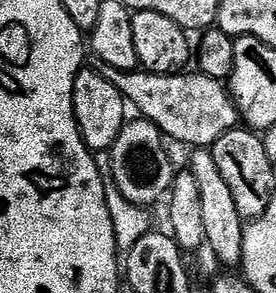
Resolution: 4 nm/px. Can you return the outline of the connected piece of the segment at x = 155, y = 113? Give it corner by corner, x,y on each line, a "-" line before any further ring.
100,60
94,61
93,70
113,85
128,103
133,102
140,117
154,122
168,139
173,138
188,148
210,148
221,134
238,127
241,117
230,91
222,81
203,73
157,75
142,70
127,72

